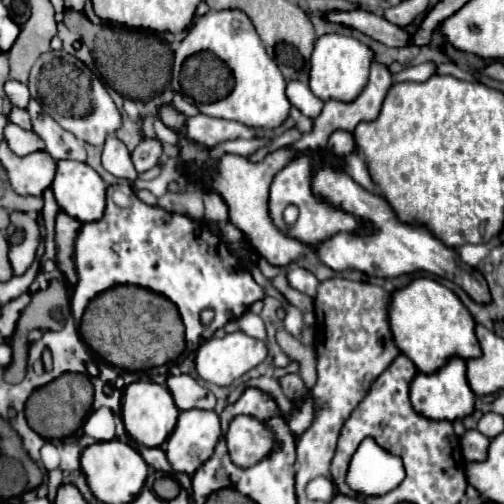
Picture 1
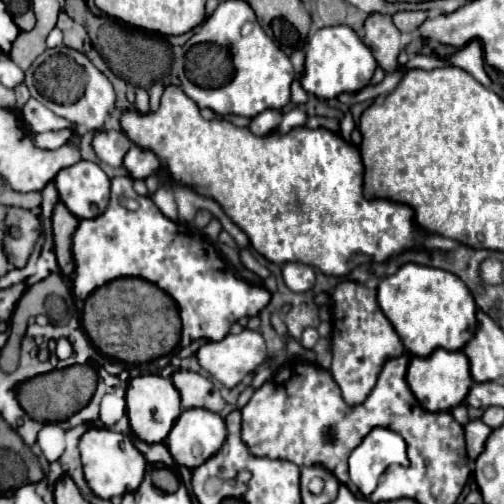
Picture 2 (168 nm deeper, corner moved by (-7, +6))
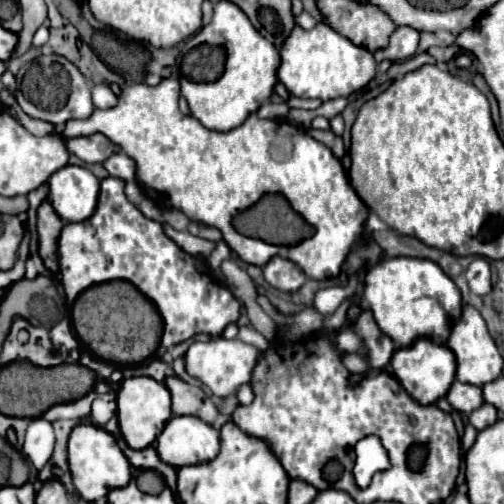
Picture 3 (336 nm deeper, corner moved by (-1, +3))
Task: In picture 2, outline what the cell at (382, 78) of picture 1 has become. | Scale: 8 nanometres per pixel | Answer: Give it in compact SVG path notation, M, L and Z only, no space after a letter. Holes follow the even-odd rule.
M371 14L363 24L363 42L371 48L375 60L385 72L393 72L397 68L401 32L395 28L391 16Z

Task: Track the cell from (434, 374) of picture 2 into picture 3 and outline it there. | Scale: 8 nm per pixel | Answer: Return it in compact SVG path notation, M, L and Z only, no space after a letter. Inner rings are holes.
M417 339L411 347L407 349L397 349L391 359L393 375L401 383L401 387L421 405L433 405L437 399L445 397L449 387L455 381L457 373L457 361L453 359L453 351L449 347L437 345L429 339Z

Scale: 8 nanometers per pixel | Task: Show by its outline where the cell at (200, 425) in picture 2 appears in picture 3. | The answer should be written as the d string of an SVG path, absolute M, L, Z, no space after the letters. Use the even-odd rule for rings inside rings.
M193 415L171 417L163 433L157 437L157 453L175 469L207 463L217 457L217 451L219 431Z

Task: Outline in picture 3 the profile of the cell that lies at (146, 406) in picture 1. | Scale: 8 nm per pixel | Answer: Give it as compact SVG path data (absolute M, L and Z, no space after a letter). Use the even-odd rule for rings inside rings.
M131 377L121 383L121 389L117 391L117 419L129 447L149 447L159 437L171 415L171 395L165 383L151 377Z

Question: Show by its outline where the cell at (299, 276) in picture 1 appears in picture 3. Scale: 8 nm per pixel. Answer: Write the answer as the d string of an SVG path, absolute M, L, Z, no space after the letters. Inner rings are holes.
M273 257L267 265L263 265L263 275L271 287L285 293L299 291L307 281L305 273L293 261L283 257Z

